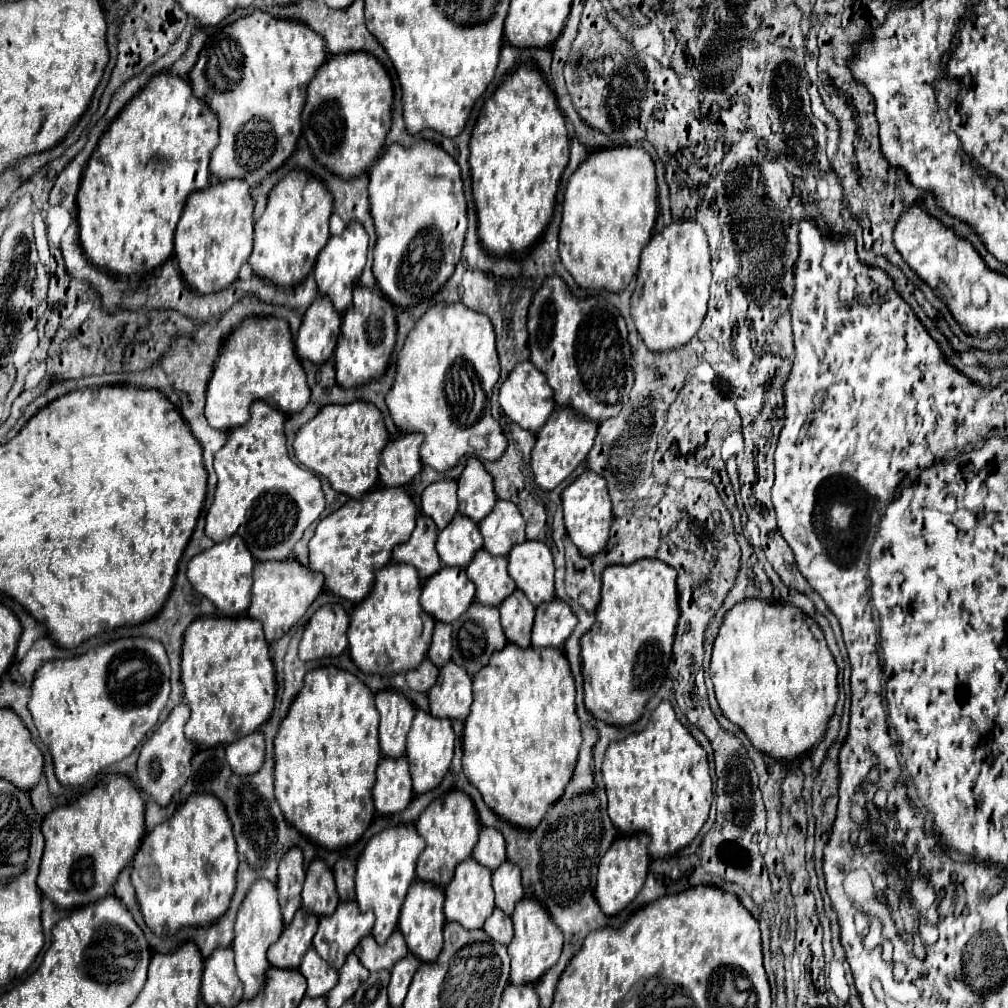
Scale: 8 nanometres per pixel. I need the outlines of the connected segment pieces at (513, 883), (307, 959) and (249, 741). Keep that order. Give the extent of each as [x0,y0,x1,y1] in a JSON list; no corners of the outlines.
[[493,861,523,915],[299,949,337,997],[225,731,265,773]]

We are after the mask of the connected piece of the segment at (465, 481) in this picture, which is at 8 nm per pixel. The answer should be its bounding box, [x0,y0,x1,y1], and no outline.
[459,457,497,523]

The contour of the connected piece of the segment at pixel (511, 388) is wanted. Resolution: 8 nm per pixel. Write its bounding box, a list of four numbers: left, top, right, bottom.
[499,361,555,433]

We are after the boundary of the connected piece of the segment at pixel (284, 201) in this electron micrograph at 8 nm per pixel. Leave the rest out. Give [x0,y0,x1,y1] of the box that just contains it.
[249,169,333,285]

